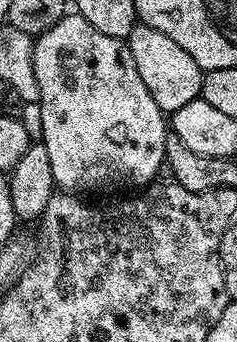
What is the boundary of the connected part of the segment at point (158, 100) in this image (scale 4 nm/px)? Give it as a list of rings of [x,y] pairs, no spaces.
[[[138,24],[126,39],[128,51],[132,54],[134,64],[138,68],[138,76],[142,76],[142,84],[146,84],[146,92],[154,96],[154,104],[170,116],[178,108],[190,104],[190,100],[200,97],[202,80],[205,71],[198,64],[194,64],[190,52],[185,52],[170,36],[158,32],[158,28]]]

